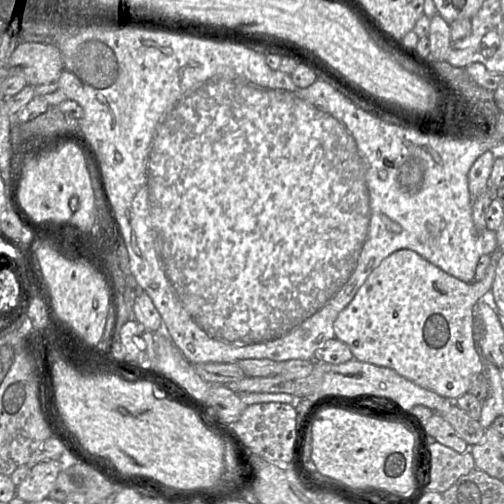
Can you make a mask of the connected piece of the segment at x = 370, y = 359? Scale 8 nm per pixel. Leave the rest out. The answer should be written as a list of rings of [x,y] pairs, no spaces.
[[[397,250],[382,260],[352,301],[339,313],[333,324],[335,338],[349,347],[354,359],[390,368],[424,389],[456,400],[468,393],[472,380],[482,372],[482,362],[474,342],[473,310],[475,304],[491,290],[495,268],[492,260],[481,281],[465,283],[412,250]]]

